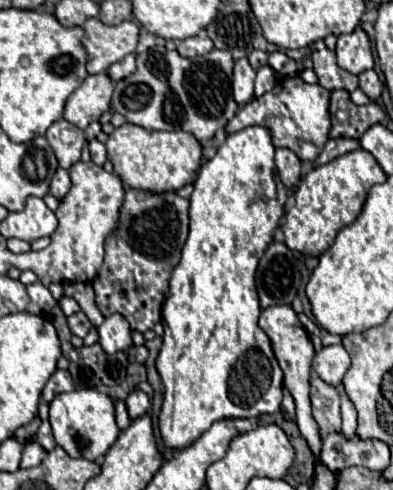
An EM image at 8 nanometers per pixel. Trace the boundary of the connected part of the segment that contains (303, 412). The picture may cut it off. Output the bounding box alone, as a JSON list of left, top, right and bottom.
[259,305,321,455]

